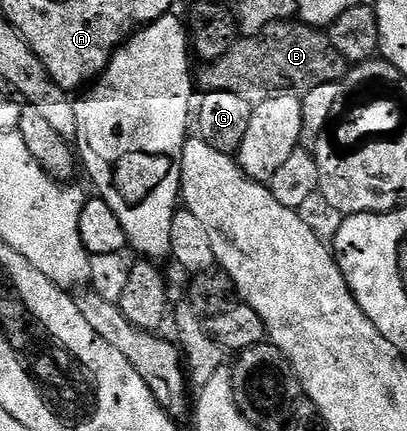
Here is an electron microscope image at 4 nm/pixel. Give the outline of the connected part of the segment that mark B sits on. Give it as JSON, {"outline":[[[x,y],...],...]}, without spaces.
{"outline":[[[284,21],[270,23],[255,35],[239,37],[223,57],[199,68],[197,83],[203,86],[204,92],[237,93],[237,97],[245,97],[245,101],[254,105],[288,89],[302,93],[317,89],[317,85],[342,83],[349,64],[333,49],[330,34],[318,27],[308,27],[302,21]]]}

